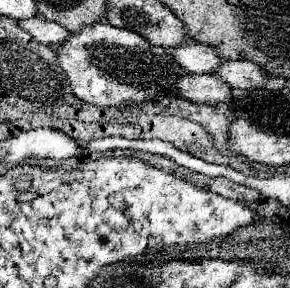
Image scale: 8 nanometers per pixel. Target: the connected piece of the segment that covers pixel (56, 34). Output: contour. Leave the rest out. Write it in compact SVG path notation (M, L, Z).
M34 16L34 20L20 20L18 24L22 24L26 32L30 32L40 44L46 44L50 48L60 48L72 36L72 32L68 32L64 26L48 22L42 16Z

